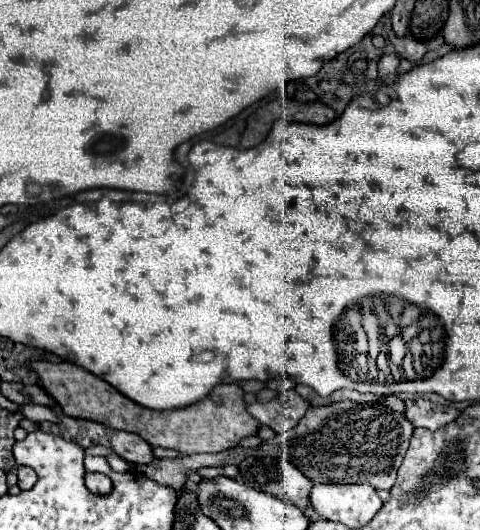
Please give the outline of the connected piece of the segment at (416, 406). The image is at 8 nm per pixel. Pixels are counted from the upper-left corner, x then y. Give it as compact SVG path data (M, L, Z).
M407 399L405 405L407 405L405 417L413 423L413 427L423 427L431 431L455 421L459 415L459 409L443 407L429 399Z

